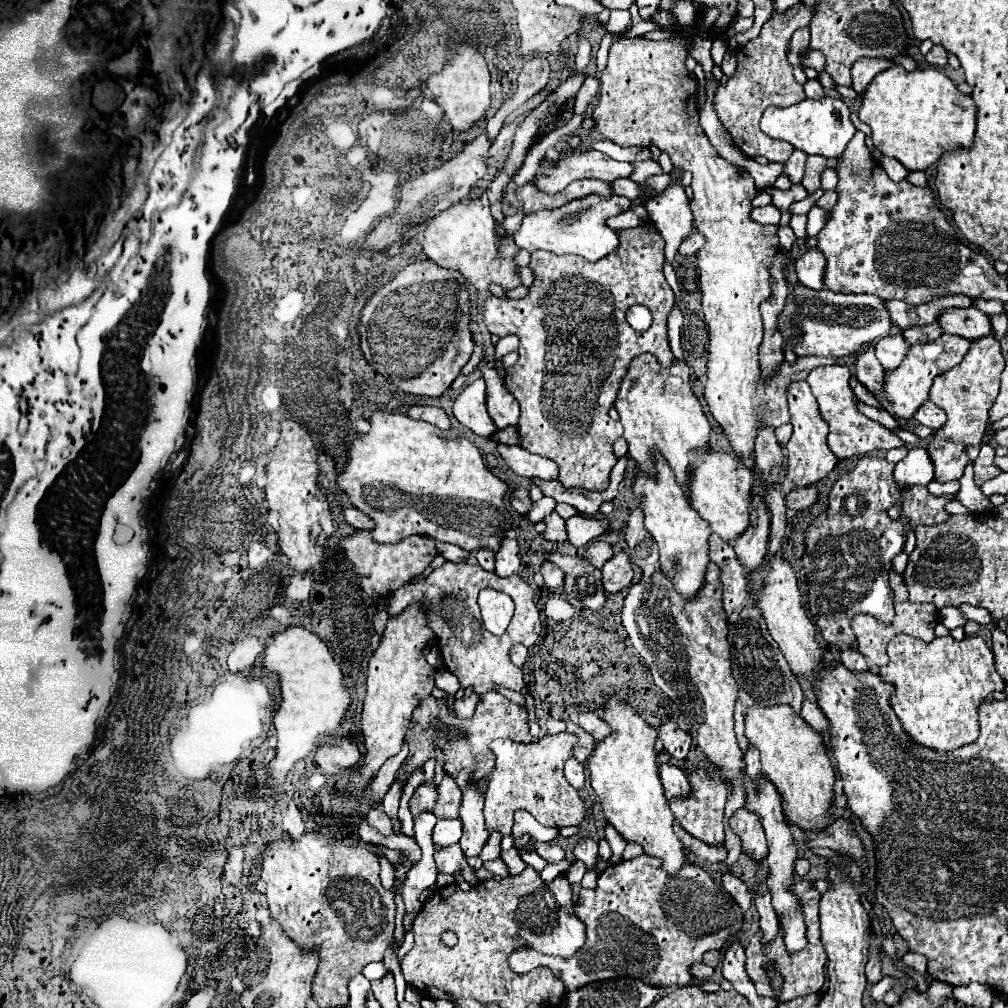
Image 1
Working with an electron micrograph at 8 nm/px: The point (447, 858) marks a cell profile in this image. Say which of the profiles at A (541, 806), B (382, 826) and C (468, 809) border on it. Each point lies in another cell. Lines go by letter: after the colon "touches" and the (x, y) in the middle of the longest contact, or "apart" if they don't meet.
A: apart
B: apart
C: touches (461, 850)

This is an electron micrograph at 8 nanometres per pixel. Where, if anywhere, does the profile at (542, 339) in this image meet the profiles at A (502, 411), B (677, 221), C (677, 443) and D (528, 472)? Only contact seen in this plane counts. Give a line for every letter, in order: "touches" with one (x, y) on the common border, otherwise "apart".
A: touches (506, 387)
B: touches (661, 235)
C: touches (629, 364)
D: touches (543, 457)

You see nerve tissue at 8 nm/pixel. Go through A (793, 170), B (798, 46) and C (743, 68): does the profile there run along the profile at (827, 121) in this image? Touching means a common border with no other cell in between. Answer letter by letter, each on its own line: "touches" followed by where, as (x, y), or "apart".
A: touches (801, 151)
B: apart
C: touches (769, 135)

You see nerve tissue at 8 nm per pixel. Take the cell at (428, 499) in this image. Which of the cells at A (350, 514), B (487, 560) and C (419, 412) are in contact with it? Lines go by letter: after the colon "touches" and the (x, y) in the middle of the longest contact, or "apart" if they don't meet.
A: touches (364, 514)
B: touches (487, 547)
C: touches (426, 421)

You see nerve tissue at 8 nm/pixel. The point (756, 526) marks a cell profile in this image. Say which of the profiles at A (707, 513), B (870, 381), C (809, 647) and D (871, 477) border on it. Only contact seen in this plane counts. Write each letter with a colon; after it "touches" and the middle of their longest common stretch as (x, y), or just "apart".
A: touches (748, 518)
B: apart
C: touches (757, 564)
D: apart

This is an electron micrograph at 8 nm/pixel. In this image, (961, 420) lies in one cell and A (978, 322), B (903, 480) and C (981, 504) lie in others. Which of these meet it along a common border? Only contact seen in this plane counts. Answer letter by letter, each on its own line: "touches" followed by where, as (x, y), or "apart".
A: touches (980, 337)
B: touches (931, 463)
C: touches (963, 470)

